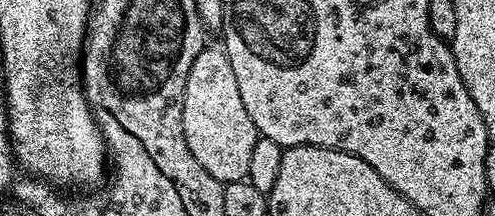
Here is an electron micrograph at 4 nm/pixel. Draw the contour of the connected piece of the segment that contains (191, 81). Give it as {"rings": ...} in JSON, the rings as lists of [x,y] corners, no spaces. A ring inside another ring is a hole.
{"rings":[[[203,48],[197,59],[193,59],[193,67],[189,67],[183,96],[183,130],[185,143],[189,143],[189,151],[193,151],[193,159],[197,159],[213,179],[226,183],[246,178],[253,143],[257,143],[260,135],[253,119],[249,119],[249,111],[245,111],[245,103],[241,103],[233,63],[229,63],[222,48]]]}

